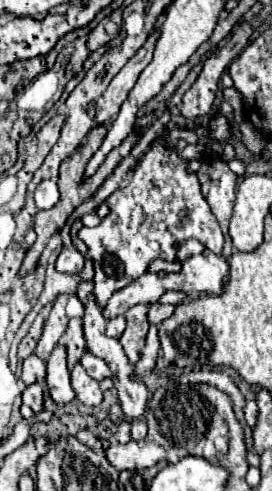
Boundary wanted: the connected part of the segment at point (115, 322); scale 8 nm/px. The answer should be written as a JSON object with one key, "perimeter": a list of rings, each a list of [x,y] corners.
{"perimeter":[[[116,316],[116,318],[108,320],[106,334],[112,336],[112,338],[120,338],[120,334],[124,332],[124,326],[126,326],[126,318],[124,318],[124,316]]]}

